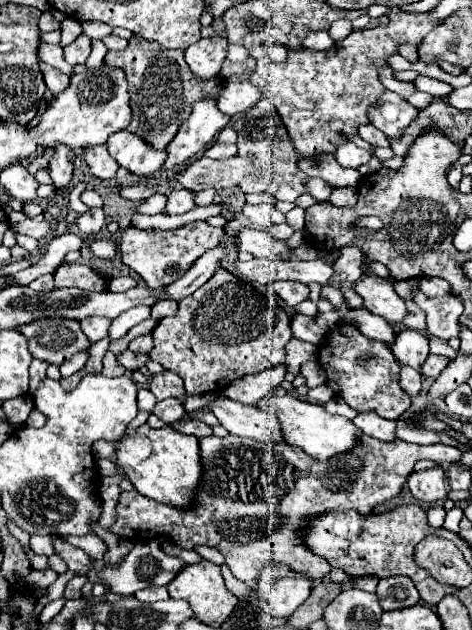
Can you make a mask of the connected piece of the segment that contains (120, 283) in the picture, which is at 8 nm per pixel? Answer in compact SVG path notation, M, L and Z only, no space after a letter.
M114 277L108 281L108 291L112 293L124 293L132 287L136 287L136 281L132 277Z

